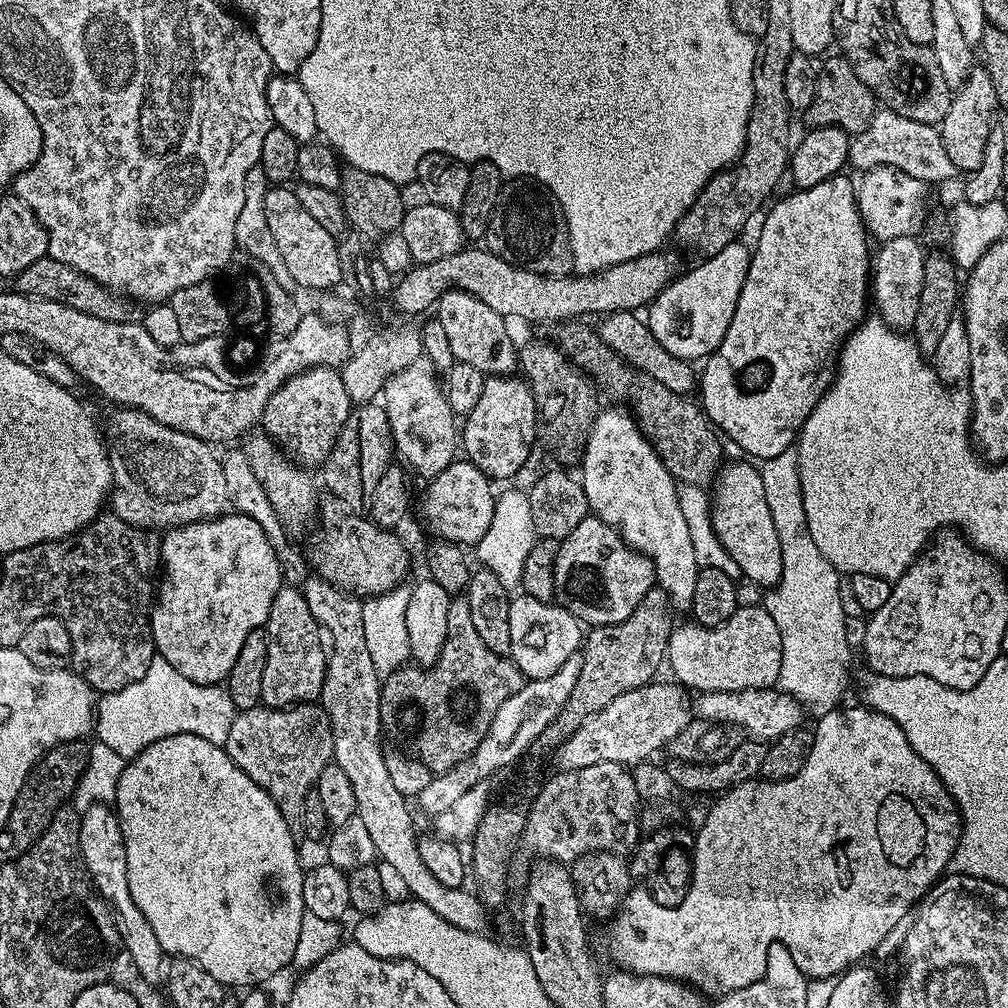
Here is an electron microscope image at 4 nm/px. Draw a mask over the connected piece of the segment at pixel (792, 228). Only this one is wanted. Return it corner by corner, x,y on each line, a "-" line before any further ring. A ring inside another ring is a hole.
844,174
831,176
826,182
818,182
818,186
813,188
792,190
789,196
782,197
772,209
769,207
763,213
764,225
760,228
756,248
754,244
751,249
746,282
742,282
742,294
738,294
738,306
734,310
734,318
730,318
726,338
722,338
716,351
706,357
702,364
704,369
701,367
698,372
698,403
704,413
725,437
728,435
745,452
741,452
745,457
755,458
760,462
774,458
793,447
806,418
810,418
814,406
823,398
825,390
832,385
834,369
838,364
838,353
844,341
855,330
856,325
865,319
864,307
870,304
870,236
860,216
857,189
853,181
848,181
846,177

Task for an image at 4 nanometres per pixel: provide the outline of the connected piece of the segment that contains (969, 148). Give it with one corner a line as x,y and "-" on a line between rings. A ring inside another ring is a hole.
984,66
973,67
972,73
968,76
968,81
953,95
950,110
943,113
942,119
938,124
942,146
946,146
946,154
950,154
950,162
954,162
954,166
961,173
971,174
982,166
982,158
985,157
986,140
994,128
992,119
995,118
996,112
998,113
998,105
990,74
987,73

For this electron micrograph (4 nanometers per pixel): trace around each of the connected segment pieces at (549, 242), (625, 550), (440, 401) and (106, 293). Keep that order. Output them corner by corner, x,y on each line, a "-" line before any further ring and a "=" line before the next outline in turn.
512,178
501,183
500,197
494,206
494,214
490,218
486,247
498,258
510,262
514,267
532,271
534,274
571,276
574,272
570,234
564,212
560,209
560,204
554,198
552,191
545,184
539,184
536,180
=
589,514
560,541
558,558
554,558
554,600
584,626
617,624
646,598
656,584
654,566
623,540
613,525
=
420,367
404,368
389,377
384,384
382,407
388,412
392,442
395,451
404,455
403,463
409,469
412,467
421,472
424,478
431,478
449,468
457,459
458,420
448,405
441,381
439,384
427,367
=
53,256
38,258
26,270
22,270
14,278
15,291
34,298
50,298
50,302
62,302
62,306
70,306
74,310
82,310
82,314
90,314
94,318
102,318
106,322
126,322
139,324
142,320
142,308
139,303
125,298
121,293
102,286
94,278
74,270
74,266
66,266
66,262
58,262

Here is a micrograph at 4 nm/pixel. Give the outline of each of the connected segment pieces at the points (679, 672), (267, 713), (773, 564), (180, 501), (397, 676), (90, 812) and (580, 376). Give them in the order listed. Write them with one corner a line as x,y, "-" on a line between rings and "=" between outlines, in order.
762,606
756,608
737,607
735,614
717,628
704,628
698,623
688,622
684,629
674,636
674,652
680,655
680,664
672,668
677,681
696,694
706,692
741,692
771,688
779,681
782,670
782,634
774,626
774,618
=
319,703
291,704
289,708
266,708
257,706
246,710
237,711
234,722
230,726
230,734
222,745
228,757
242,769
250,779
278,806
282,818
286,818
286,826
293,836
304,836
304,823
302,817
306,810
306,794
316,787
318,774
332,760
332,728
328,725
328,716
324,713
=
739,459
733,464
725,463
714,481
710,492
712,525
726,554
738,562
741,577
753,580
760,590
767,590
775,588
782,576
782,542
778,542
778,530
774,530
774,518
770,518
759,467
747,459
=
131,406
116,411
107,441
113,487
110,506
116,516
139,528
167,530
234,510
223,461
209,441
168,427
=
453,595
446,614
446,642
435,664
403,666
388,675
380,689
380,711
412,736
416,759
433,774
456,767
482,742
498,706
526,682
526,677
508,656
499,656
482,642
470,615
467,595
=
94,803
89,808
83,809
80,818
80,849
92,885
114,913
116,932
120,936
123,951
128,952
130,958
134,958
146,982
159,985
166,976
166,953
154,935
150,922
146,922
146,914
142,914
142,910
138,910
137,904
134,903
134,898
130,898
122,826
115,811
107,803
=
532,340
518,352
522,361
522,376
532,387
536,407
536,430
541,445
545,444
556,455
557,465
579,465
584,444
598,415
593,381
581,372
567,355
544,340

